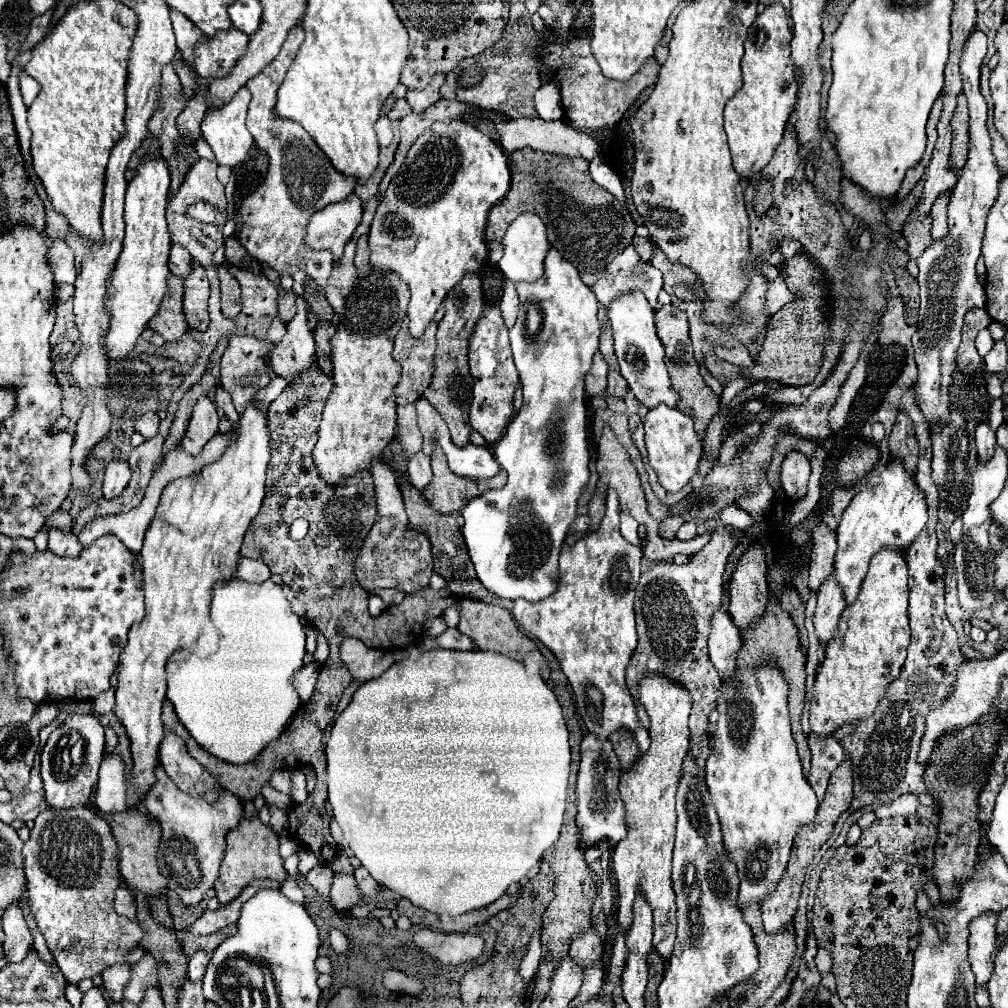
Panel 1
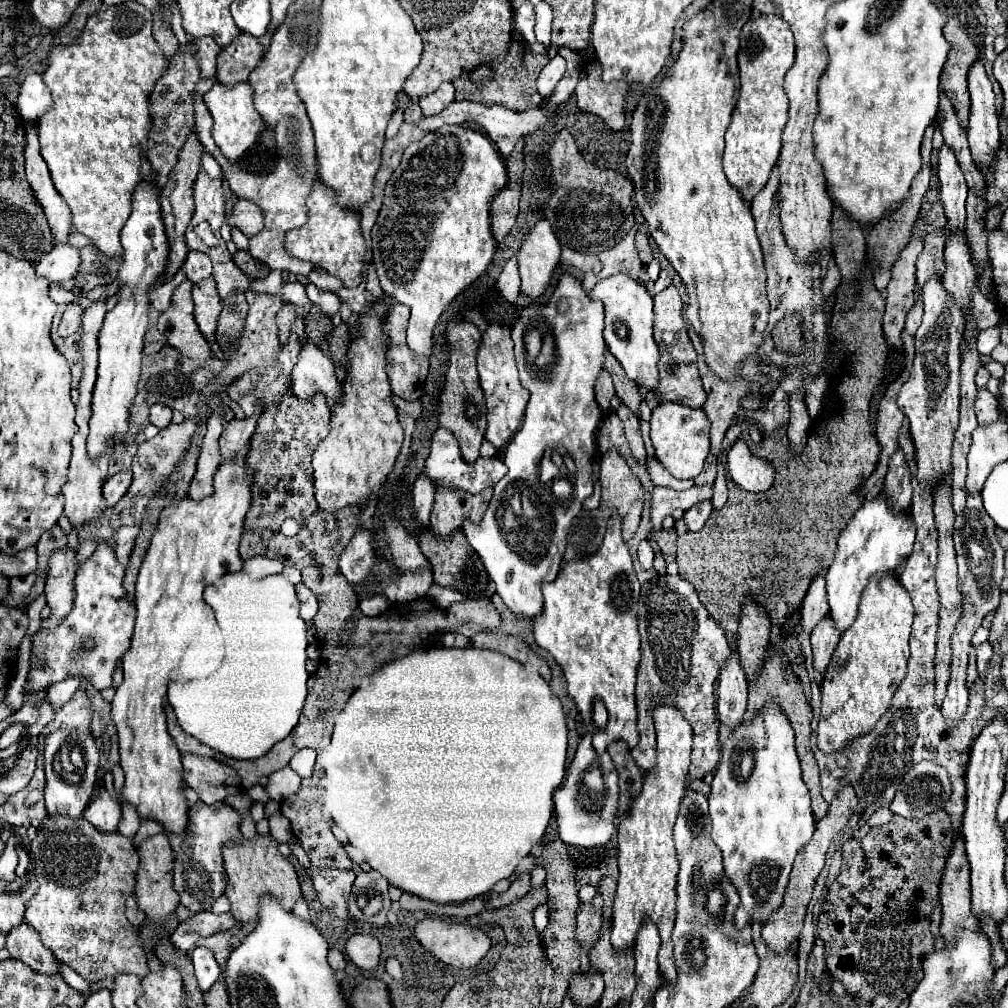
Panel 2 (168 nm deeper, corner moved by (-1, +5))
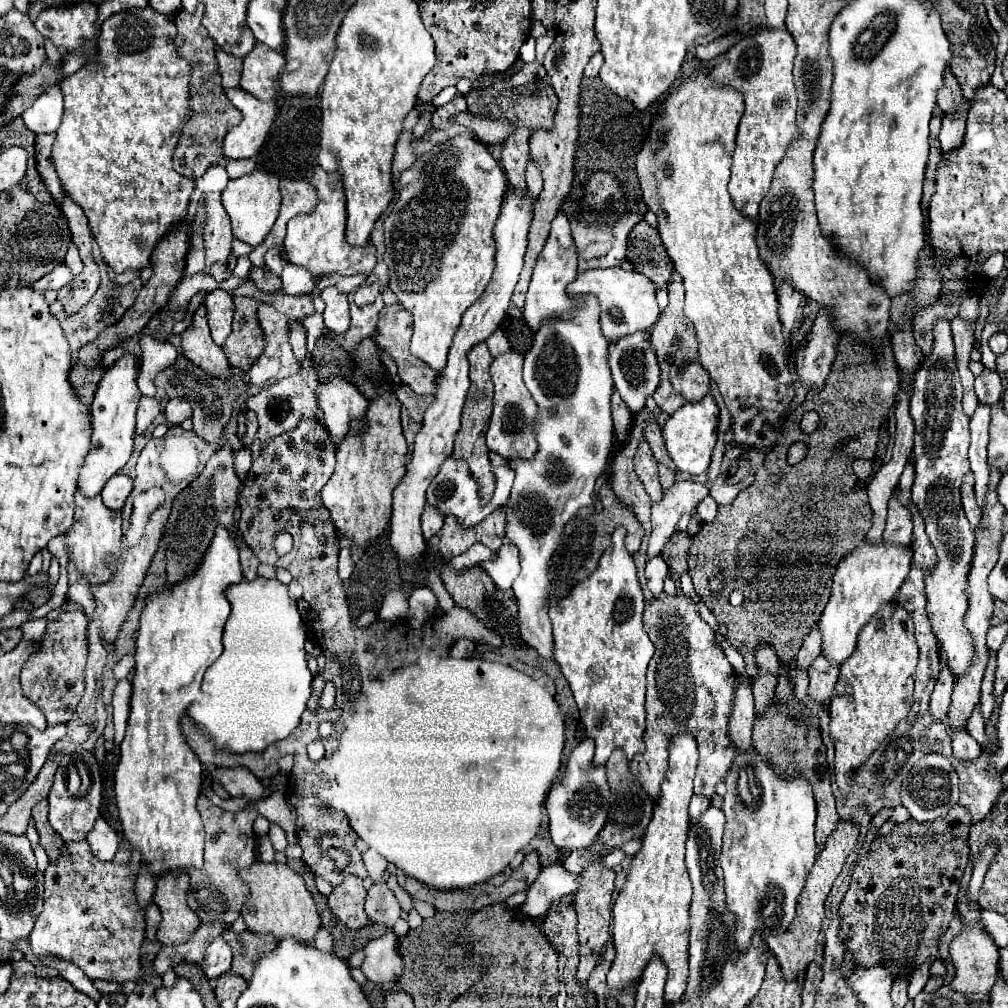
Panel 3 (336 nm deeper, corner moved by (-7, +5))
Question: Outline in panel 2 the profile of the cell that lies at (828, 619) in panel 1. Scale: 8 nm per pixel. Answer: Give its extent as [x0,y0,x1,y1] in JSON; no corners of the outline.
[811,618,839,680]

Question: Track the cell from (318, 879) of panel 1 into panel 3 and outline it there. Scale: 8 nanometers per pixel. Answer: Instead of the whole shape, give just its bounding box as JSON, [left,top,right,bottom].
[329,876,367,928]

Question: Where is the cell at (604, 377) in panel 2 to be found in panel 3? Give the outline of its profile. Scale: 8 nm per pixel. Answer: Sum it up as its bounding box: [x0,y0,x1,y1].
[611,390,633,442]

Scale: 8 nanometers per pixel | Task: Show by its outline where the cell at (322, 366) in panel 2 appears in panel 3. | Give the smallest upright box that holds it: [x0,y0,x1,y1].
[317,378,367,438]

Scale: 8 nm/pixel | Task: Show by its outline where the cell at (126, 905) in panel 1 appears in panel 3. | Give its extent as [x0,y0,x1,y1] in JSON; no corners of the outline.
[145,902,161,940]

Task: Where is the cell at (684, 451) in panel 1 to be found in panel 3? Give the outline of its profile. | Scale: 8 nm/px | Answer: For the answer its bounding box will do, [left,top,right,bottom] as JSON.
[661,394,719,476]

